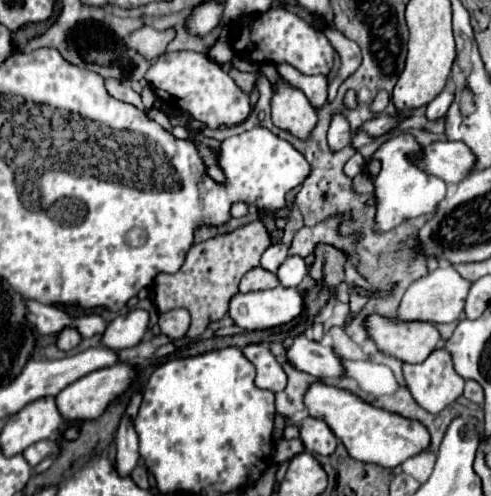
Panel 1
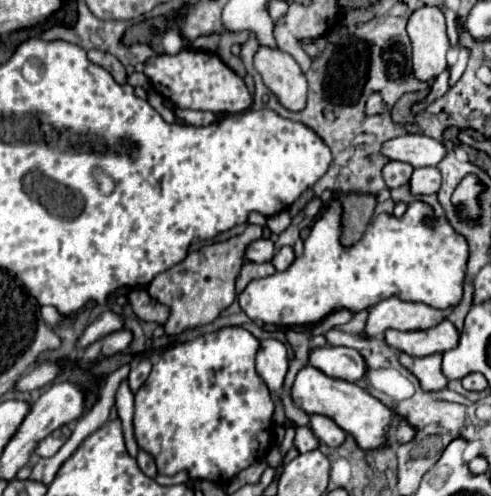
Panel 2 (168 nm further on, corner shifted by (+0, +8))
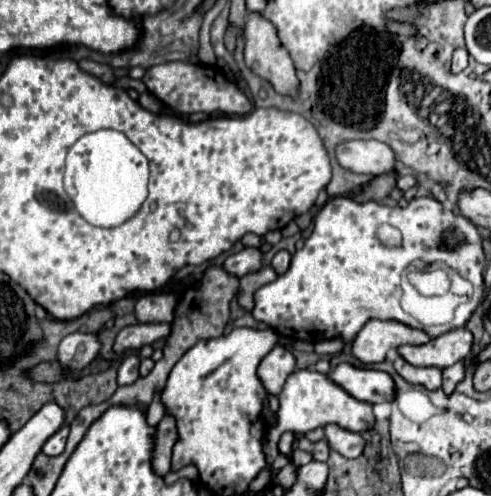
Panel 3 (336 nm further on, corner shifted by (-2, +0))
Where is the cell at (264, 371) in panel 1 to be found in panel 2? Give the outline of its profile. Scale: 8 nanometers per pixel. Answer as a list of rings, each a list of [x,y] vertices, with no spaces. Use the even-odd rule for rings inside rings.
[[[267,338],[261,340],[261,348],[257,352],[255,358],[255,366],[257,366],[257,374],[265,380],[265,384],[275,392],[281,390],[285,374],[287,374],[287,348],[283,346],[283,342],[275,340],[275,338]]]

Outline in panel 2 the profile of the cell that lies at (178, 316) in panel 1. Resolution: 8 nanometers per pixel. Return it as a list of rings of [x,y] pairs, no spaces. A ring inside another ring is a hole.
[[[135,288],[129,294],[129,302],[133,306],[133,312],[147,322],[157,322],[157,324],[165,324],[165,320],[169,318],[169,308],[165,308],[163,304],[155,304],[151,300],[151,296],[147,294],[145,288]]]

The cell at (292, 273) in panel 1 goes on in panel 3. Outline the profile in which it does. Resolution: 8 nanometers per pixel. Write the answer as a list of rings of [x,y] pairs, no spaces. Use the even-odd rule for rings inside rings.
[[[279,250],[273,260],[271,260],[271,266],[275,268],[277,274],[285,274],[287,268],[289,268],[289,262],[291,262],[291,254],[287,250]]]

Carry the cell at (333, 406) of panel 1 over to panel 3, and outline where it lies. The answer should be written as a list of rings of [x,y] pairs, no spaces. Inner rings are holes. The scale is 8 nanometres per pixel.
[[[295,370],[281,394],[279,394],[279,422],[269,431],[263,444],[263,451],[267,458],[267,465],[272,464],[279,455],[278,442],[280,436],[286,432],[293,434],[307,434],[315,428],[323,428],[325,424],[337,424],[345,430],[351,432],[365,432],[373,426],[375,416],[371,410],[371,404],[367,402],[359,402],[353,396],[349,396],[343,388],[339,388],[337,384],[333,384],[325,374],[317,372],[317,370]]]

